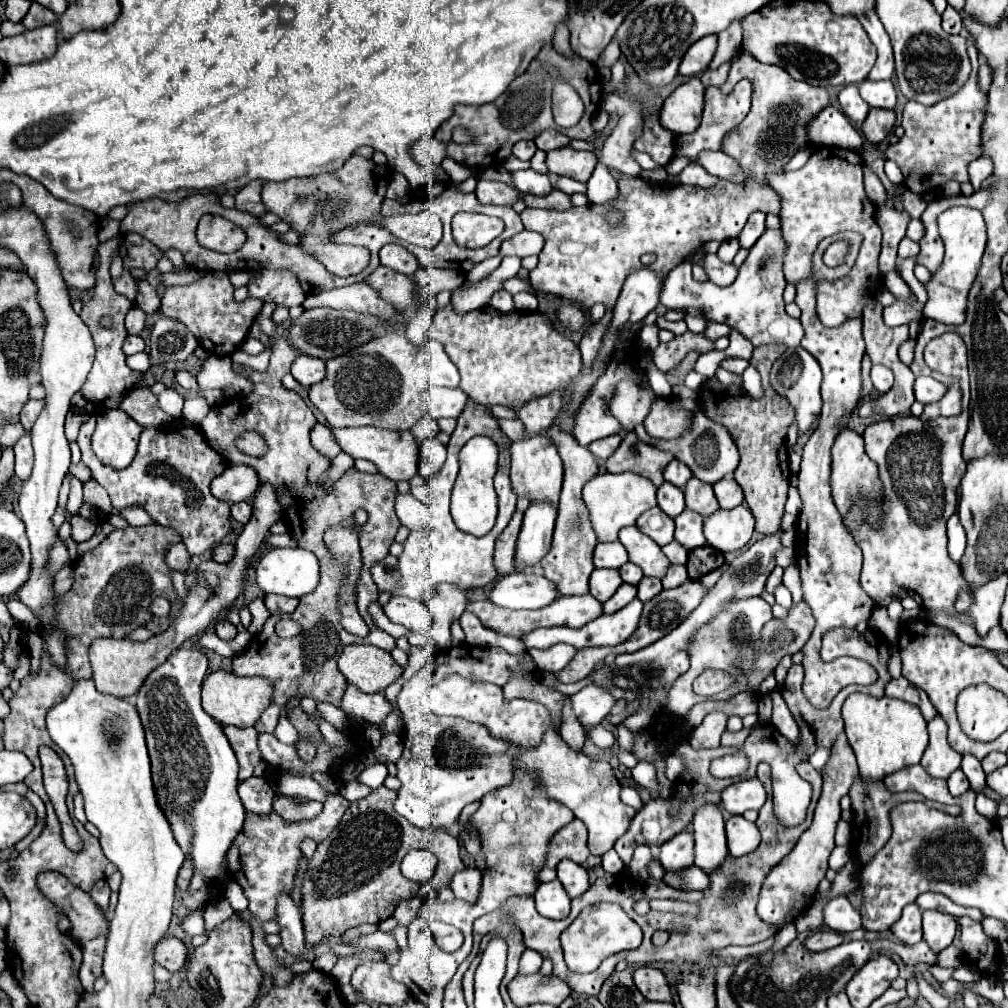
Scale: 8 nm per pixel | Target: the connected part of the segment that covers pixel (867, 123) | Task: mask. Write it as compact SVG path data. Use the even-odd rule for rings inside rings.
M872 108L862 124L862 134L870 144L880 144L892 132L894 122L896 122L896 114L892 110L886 112L886 110Z

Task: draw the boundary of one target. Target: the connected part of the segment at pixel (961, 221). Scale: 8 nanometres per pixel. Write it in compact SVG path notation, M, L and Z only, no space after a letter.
M958 206L942 212L938 216L938 226L940 226L940 238L944 240L946 246L946 254L942 266L924 284L928 292L924 316L938 320L942 324L962 324L966 318L966 296L970 284L976 278L976 272L980 268L980 258L986 246L986 224L978 210Z

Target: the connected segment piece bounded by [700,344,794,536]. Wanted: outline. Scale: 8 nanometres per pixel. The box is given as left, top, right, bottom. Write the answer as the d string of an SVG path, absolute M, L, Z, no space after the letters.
M766 344L766 346L754 348L752 352L750 364L762 376L762 388L764 388L762 398L754 398L742 386L734 384L726 388L724 398L700 400L706 416L712 418L714 422L724 424L732 432L732 438L740 452L740 464L734 472L734 478L744 490L744 500L756 518L756 532L760 532L762 536L772 536L780 530L784 504L786 504L786 496L790 488L786 434L794 420L794 410L790 408L790 404L786 404L786 400L782 400L782 396L778 396L772 390L768 382L768 372L772 368L772 362L780 358L784 350L786 350L784 344Z

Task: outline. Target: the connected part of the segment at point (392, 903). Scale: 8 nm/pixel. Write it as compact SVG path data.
M380 786L370 796L352 802L340 824L318 844L302 882L302 924L306 946L316 946L324 936L340 938L346 930L360 924L378 924L392 916L402 898L418 894L418 884L406 880L400 872L404 854L412 848L428 848L438 858L436 872L430 880L435 890L448 886L450 876L462 870L458 840L446 832L414 828L394 812L396 792Z

